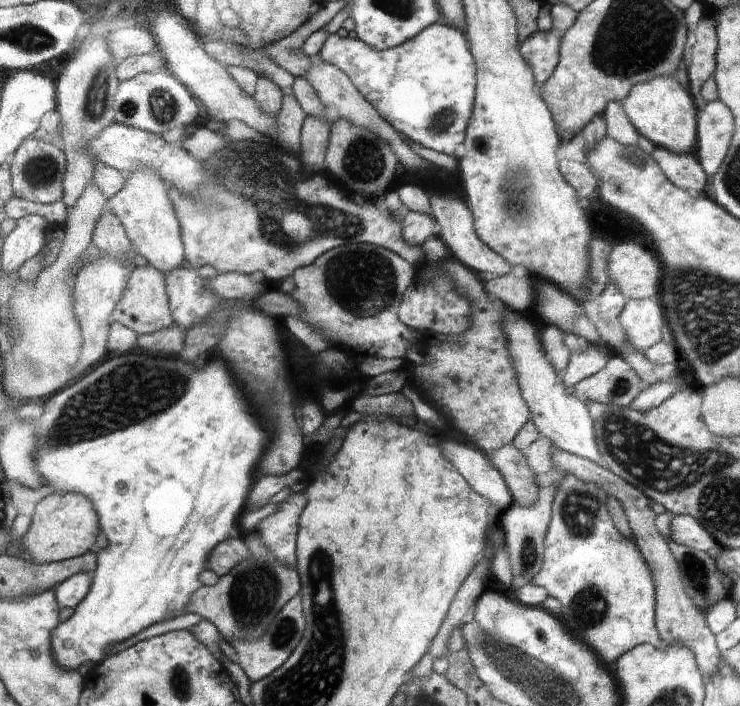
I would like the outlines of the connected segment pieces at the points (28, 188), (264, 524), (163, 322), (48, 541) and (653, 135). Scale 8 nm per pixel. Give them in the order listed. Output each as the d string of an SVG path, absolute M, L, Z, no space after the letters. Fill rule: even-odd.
M33 136L32 138L28 137L11 159L11 162L15 196L23 196L28 200L44 204L52 204L52 202L63 200L65 195L64 181L69 165L64 148L58 148L47 138L34 139Z
M287 492L276 512L265 517L254 528L262 539L264 546L287 567L297 565L296 547L299 518L306 506L304 493Z
M148 263L146 266L139 266L134 272L127 291L124 291L123 299L116 307L114 322L121 322L140 335L147 335L168 328L175 323L173 308L171 307L170 295L168 292L169 276L162 272L156 265Z
M64 491L52 493L37 505L31 531L22 537L27 550L25 562L41 565L84 556L97 549L100 532L104 532L101 516L88 495L76 491L68 491L66 495Z
M657 76L636 83L627 98L620 102L628 120L655 146L666 147L677 153L692 153L696 146L696 108L688 92L671 76Z

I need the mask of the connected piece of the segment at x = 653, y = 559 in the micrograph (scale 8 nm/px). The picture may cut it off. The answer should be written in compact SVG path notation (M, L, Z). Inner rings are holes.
M553 449L553 468L561 474L572 473L587 483L597 484L607 493L607 496L616 497L625 510L629 525L632 531L632 538L643 552L644 558L651 566L651 571L655 574L655 624L658 628L661 639L667 645L674 641L682 641L687 644L695 654L698 668L705 676L711 675L720 664L721 651L716 647L715 634L707 625L705 612L697 607L694 601L689 599L680 578L680 565L672 556L667 540L659 533L655 527L655 518L658 516L652 511L650 503L652 501L638 488L614 474L611 470L601 467L591 460L581 456L560 450Z

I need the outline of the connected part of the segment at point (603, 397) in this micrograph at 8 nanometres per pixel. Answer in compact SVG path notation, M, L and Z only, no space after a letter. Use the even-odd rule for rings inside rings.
M616 352L597 373L578 381L573 387L573 393L582 402L594 401L619 407L628 407L646 388L638 373Z

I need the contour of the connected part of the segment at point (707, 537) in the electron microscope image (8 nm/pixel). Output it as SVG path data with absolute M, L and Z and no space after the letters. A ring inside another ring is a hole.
M688 515L673 516L670 538L675 543L702 552L721 548L717 540L695 518Z

